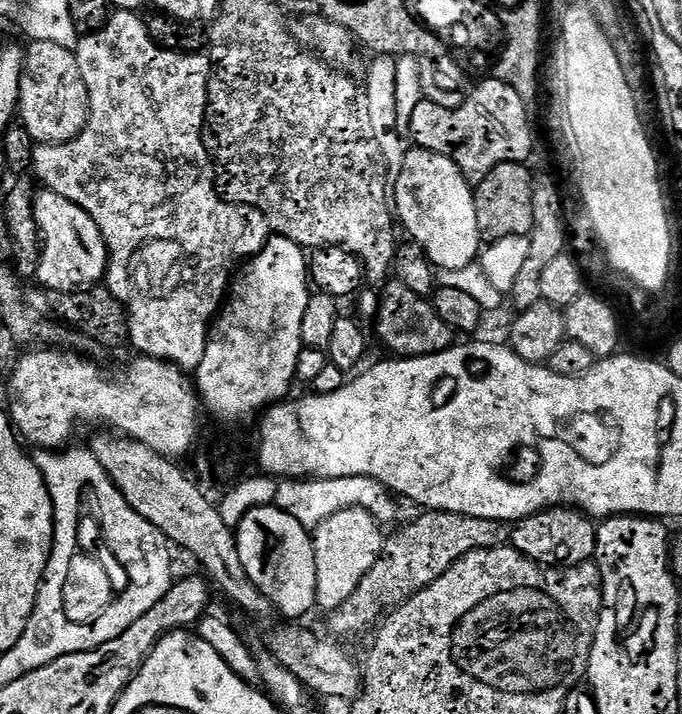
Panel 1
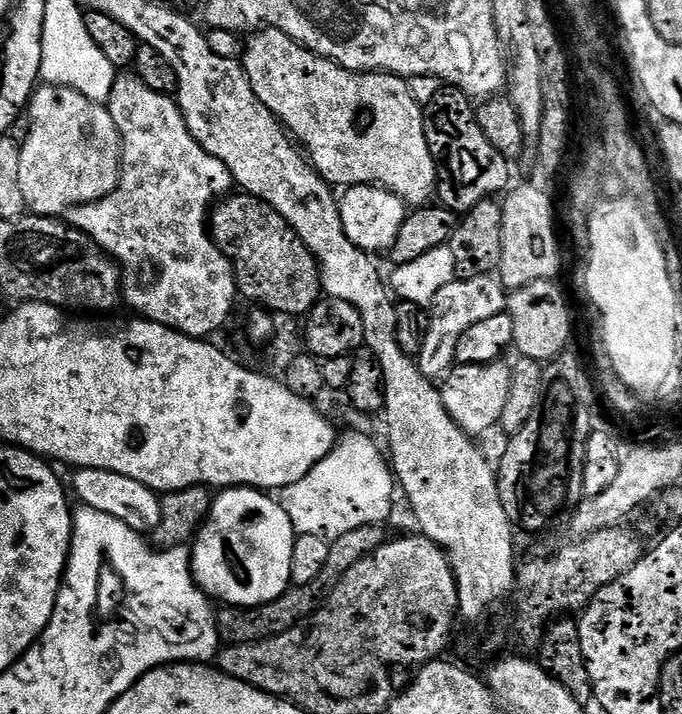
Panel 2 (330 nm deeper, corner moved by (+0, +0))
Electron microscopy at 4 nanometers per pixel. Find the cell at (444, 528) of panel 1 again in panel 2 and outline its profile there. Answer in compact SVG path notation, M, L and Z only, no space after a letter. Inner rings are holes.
M367 524L358 526L358 530L350 530L350 534L342 534L337 540L330 543L330 558L326 558L326 566L322 566L322 574L314 578L306 586L292 584L274 602L259 604L253 608L237 608L224 606L215 613L216 633L220 635L225 645L253 644L259 640L269 640L278 634L286 634L290 629L297 627L309 616L314 615L324 605L334 586L344 575L350 566L354 566L364 556L369 556L374 550L378 550L386 542L385 529L379 524Z

